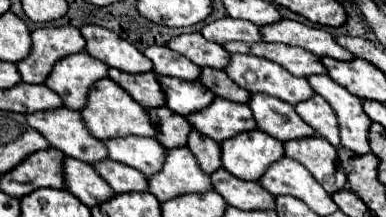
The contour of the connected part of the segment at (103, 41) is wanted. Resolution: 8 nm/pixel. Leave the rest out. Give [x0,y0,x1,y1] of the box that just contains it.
[80,25,152,73]

